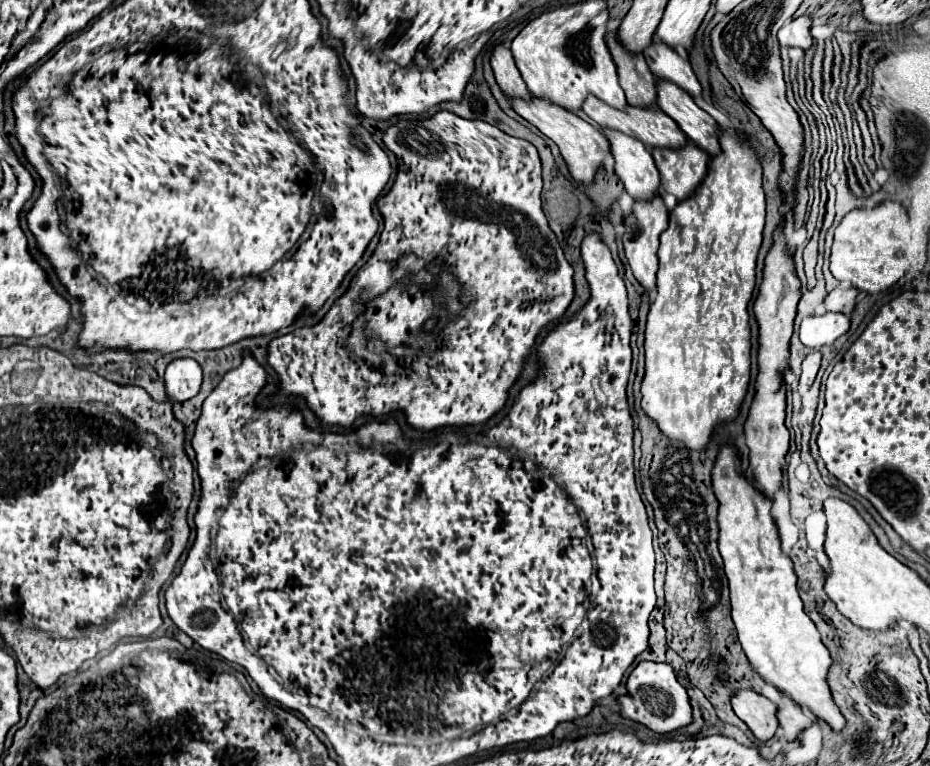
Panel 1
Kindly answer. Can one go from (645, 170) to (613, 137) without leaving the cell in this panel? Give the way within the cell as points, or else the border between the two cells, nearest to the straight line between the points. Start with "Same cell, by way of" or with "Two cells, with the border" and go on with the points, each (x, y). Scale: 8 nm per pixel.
Same cell, by way of (644, 170)

